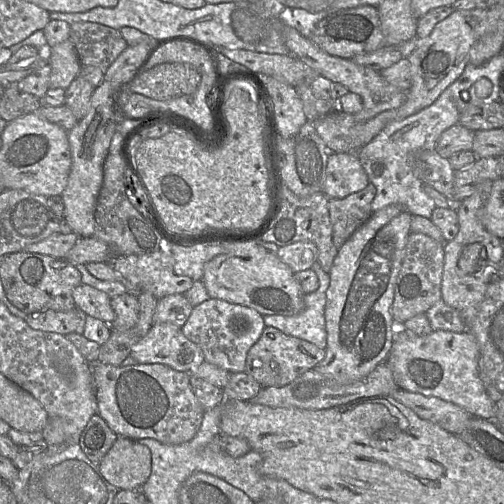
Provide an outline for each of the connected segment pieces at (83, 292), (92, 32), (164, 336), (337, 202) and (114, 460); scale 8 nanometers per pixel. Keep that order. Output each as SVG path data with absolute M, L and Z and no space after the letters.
M81 283L73 290L75 306L86 315L111 324L115 319L115 313L111 307L111 297L90 285Z
M95 22L71 23L70 39L74 44L82 66L99 66L104 71L128 47L120 30Z
M154 323L147 335L132 347L130 356L138 364L163 364L189 373L205 361L201 348L185 337L181 327L171 323Z
M369 183L359 192L342 199L329 199L329 216L333 229L333 243L339 249L372 215L372 201L376 188Z
M118 437L98 468L119 490L141 490L151 474L151 452L137 440Z

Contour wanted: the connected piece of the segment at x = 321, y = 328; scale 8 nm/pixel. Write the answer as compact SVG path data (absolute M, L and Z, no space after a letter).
M317 261L311 269L318 277L319 287L316 291L304 296L302 311L293 316L264 315L263 319L265 326L275 327L287 335L306 340L325 350L327 345L325 306L330 276L323 271Z

